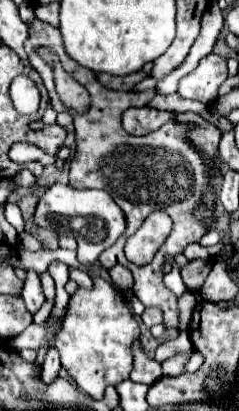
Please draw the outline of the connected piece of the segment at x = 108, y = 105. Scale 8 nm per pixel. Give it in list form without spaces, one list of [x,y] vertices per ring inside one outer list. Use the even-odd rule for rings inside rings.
[[[35,19],[33,25],[29,27],[29,39],[25,41],[25,51],[29,53],[31,67],[45,79],[47,85],[53,83],[51,81],[53,67],[37,53],[39,47],[53,49],[55,55],[59,57],[61,67],[73,79],[77,79],[91,95],[89,109],[75,117],[75,145],[77,147],[75,147],[75,163],[71,163],[71,169],[69,169],[69,185],[75,189],[103,189],[103,191],[107,191],[127,217],[127,233],[121,235],[115,245],[105,249],[101,253],[99,261],[105,269],[111,269],[113,265],[125,265],[133,273],[133,279],[135,279],[135,285],[133,285],[135,297],[145,307],[159,307],[165,315],[165,327],[175,329],[179,323],[177,297],[163,283],[163,275],[165,275],[163,265],[167,263],[167,259],[173,259],[175,255],[183,253],[183,249],[189,243],[197,243],[207,231],[205,223],[199,223],[197,219],[193,219],[193,209],[201,203],[201,199],[211,183],[209,165],[205,163],[205,157],[187,141],[185,129],[177,127],[175,123],[161,125],[157,131],[143,135],[143,137],[129,135],[121,127],[123,111],[127,107],[137,107],[137,105],[149,103],[149,99],[155,95],[153,89],[143,91],[143,93],[105,89],[89,69],[85,69],[85,67],[73,63],[73,59],[69,59],[69,55],[63,47],[61,31]],[[153,211],[169,213],[169,217],[173,219],[173,231],[169,233],[169,237],[161,245],[161,249],[157,251],[155,259],[145,267],[137,267],[137,265],[127,261],[127,257],[123,253],[123,245],[125,245],[127,237],[133,235],[141,227],[145,217]]]

